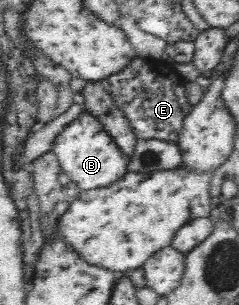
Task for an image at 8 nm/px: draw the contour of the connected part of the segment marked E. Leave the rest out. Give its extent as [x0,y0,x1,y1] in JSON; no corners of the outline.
[101,49,193,144]

